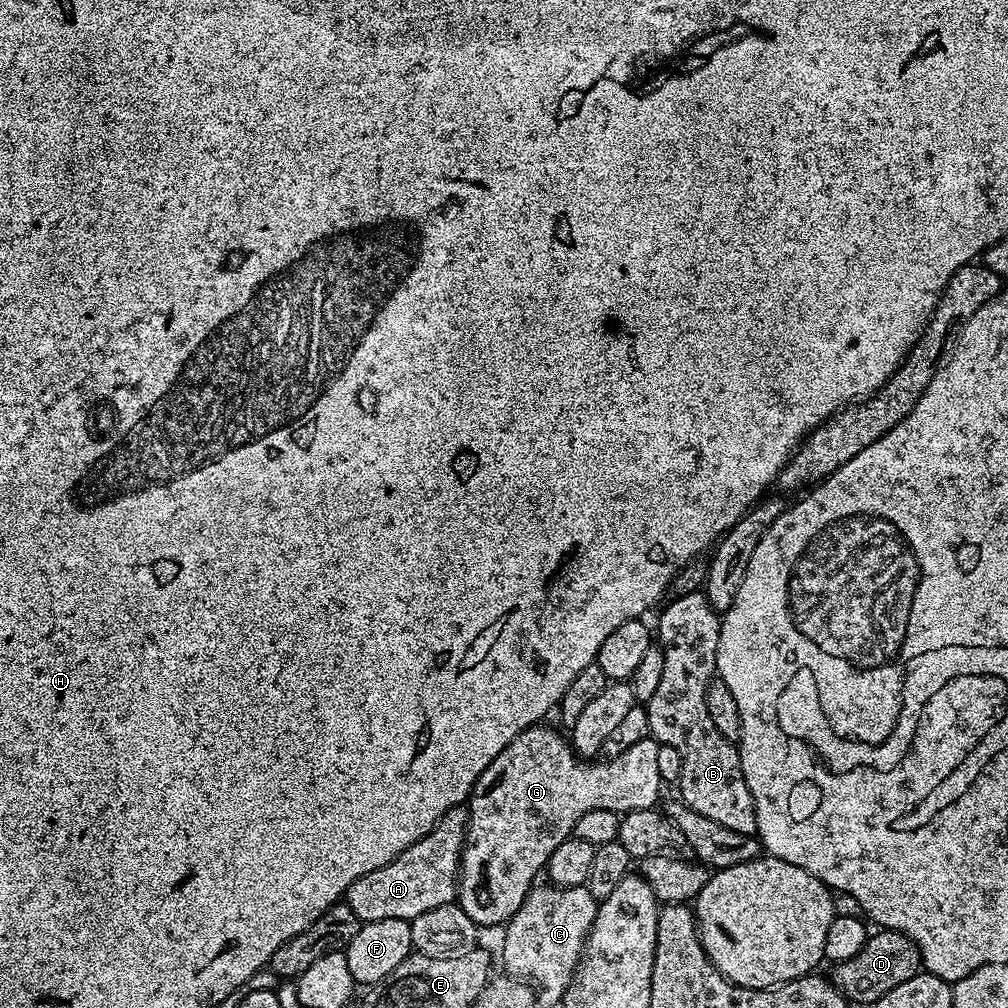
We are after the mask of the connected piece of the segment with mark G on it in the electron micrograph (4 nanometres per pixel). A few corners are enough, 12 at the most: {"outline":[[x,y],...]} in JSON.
{"outline":[[522,730],[466,801],[458,903],[507,925],[589,810],[657,807],[655,740],[612,760]]}

